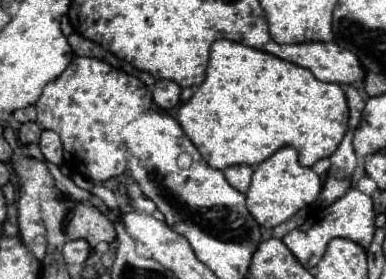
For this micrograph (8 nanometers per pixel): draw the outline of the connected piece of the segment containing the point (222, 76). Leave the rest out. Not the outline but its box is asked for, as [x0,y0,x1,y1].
[177,39,349,169]

